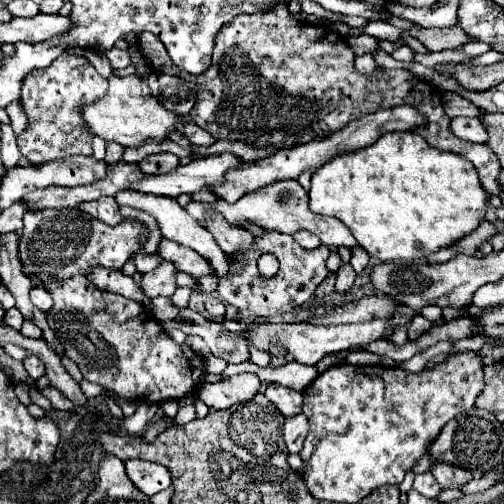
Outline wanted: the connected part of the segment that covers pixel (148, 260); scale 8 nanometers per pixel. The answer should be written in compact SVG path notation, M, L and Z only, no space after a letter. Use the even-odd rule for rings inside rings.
M140 251L133 257L133 261L137 267L137 270L141 274L145 274L157 268L162 259L157 254L147 255Z

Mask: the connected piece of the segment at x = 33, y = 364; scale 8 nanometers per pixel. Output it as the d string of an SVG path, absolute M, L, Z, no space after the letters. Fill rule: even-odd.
M35 355L25 357L25 359L23 359L23 365L25 365L25 369L27 369L27 373L29 373L31 379L39 379L41 375L45 375L45 365L43 365L43 361L41 361L39 357L35 357Z

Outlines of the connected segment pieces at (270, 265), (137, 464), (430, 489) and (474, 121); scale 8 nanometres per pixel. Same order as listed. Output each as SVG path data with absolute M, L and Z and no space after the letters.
M261 253L261 257L257 259L257 265L263 277L273 277L279 270L279 262L273 253Z
M129 459L125 461L127 477L137 485L139 491L143 491L147 497L153 497L155 493L167 489L171 485L169 469L157 463L141 461L141 459Z
M427 471L427 473L421 473L415 477L415 483L413 483L413 489L419 491L421 495L425 497L437 497L441 493L437 481L433 479L433 475Z
M455 117L451 119L451 129L459 139L471 141L471 143L487 143L489 133L485 127L481 127L479 117Z

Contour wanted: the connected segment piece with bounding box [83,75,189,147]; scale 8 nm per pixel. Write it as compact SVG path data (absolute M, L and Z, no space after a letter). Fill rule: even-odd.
M109 77L109 89L103 99L89 103L83 107L85 123L89 125L91 133L101 137L103 141L115 141L123 147L139 147L147 139L161 143L161 139L169 139L169 133L175 129L177 121L185 123L187 117L181 117L169 109L165 109L151 93L143 79L131 77Z

